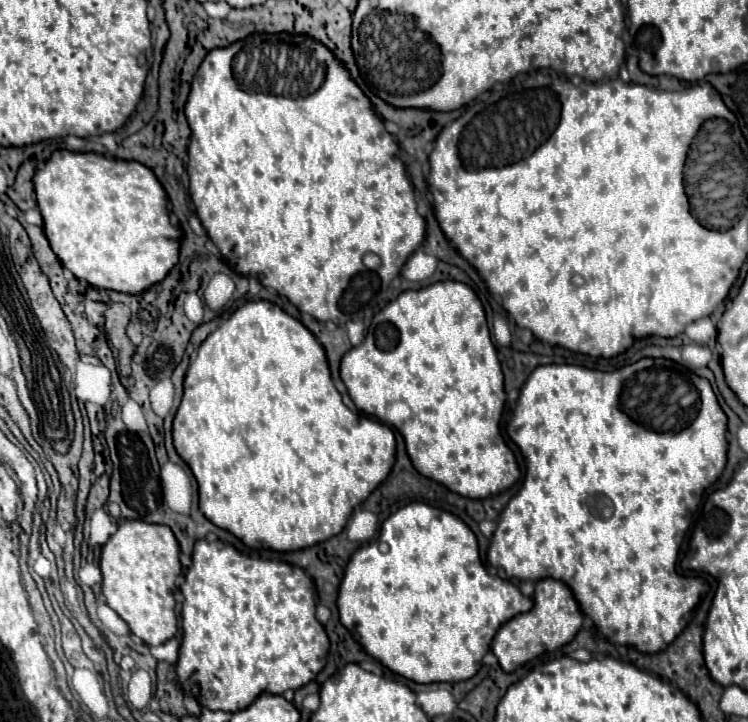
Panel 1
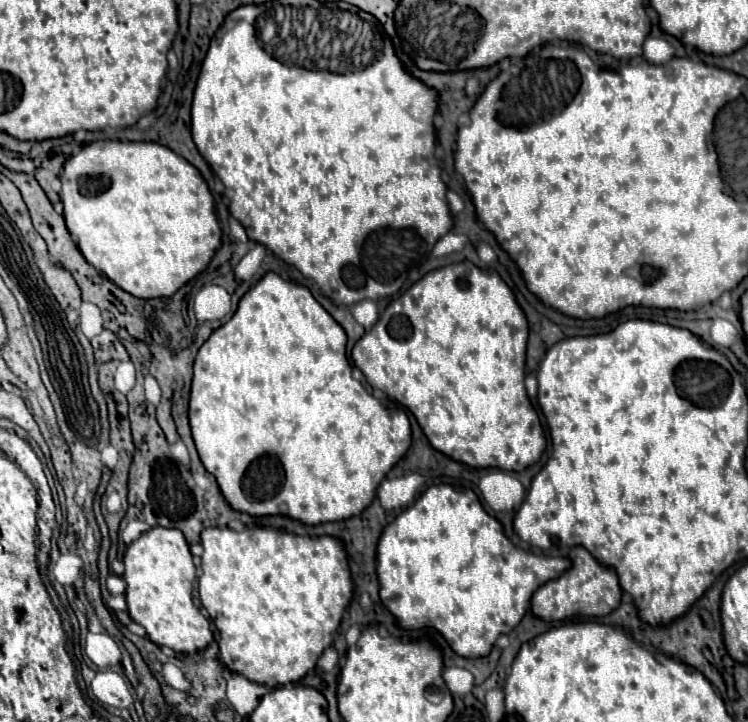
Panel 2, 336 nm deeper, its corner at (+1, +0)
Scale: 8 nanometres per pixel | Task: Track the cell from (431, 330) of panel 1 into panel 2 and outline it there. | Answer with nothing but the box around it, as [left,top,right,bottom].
[351,261,545,471]

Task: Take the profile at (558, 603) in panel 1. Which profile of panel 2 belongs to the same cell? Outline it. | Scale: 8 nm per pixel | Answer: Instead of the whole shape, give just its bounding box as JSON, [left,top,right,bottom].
[531,545,623,621]

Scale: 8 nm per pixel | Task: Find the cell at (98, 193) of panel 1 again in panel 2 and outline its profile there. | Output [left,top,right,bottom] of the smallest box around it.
[61,141,221,299]

